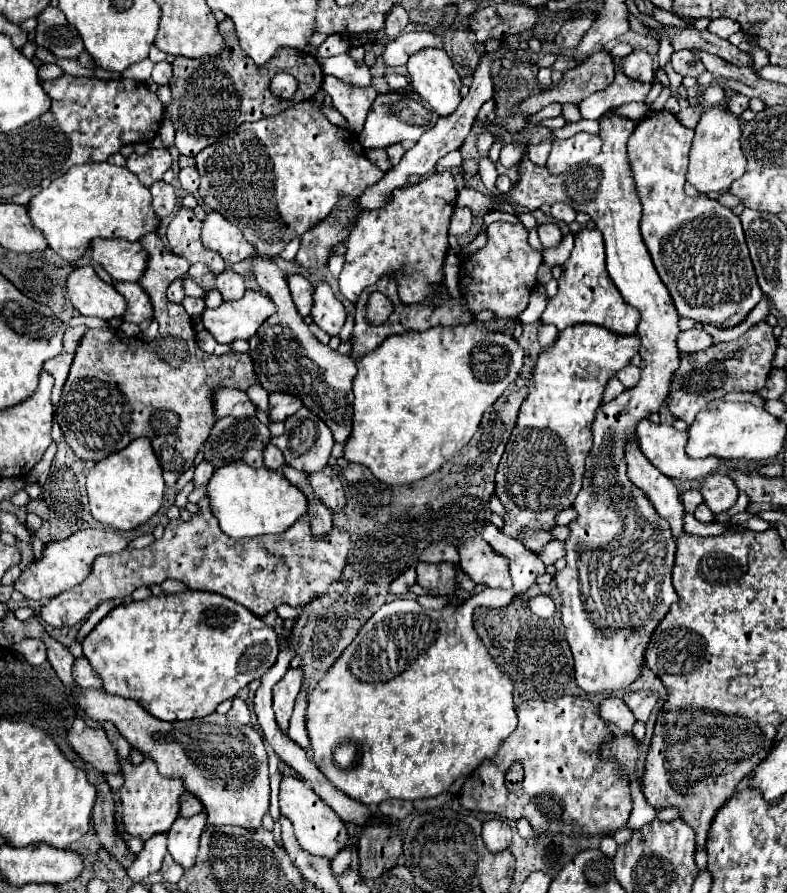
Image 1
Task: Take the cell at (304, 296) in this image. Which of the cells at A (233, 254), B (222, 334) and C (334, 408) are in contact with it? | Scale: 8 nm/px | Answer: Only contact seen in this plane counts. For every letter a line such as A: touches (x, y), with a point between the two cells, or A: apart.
A: apart
B: apart
C: touches (292, 298)

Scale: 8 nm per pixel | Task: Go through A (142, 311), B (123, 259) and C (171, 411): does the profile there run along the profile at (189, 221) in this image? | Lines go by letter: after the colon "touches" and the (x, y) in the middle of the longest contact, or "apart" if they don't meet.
A: apart
B: apart
C: touches (174, 252)

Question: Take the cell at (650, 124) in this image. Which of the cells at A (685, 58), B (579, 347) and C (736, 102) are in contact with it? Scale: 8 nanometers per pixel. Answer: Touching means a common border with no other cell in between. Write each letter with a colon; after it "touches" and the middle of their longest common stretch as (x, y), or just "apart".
A: apart
B: apart
C: apart

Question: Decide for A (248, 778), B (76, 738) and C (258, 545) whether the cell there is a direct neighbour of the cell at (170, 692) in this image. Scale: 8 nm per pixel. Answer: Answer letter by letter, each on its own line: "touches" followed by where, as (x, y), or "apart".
A: touches (150, 712)
B: apart
C: touches (228, 597)

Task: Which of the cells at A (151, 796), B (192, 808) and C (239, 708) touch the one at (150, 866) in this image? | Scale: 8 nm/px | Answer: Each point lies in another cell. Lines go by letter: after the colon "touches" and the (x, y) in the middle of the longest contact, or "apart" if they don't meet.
A: touches (155, 834)
B: apart
C: apart

